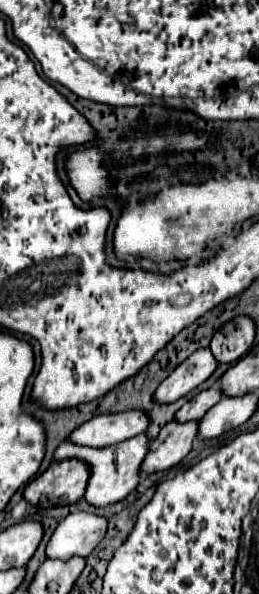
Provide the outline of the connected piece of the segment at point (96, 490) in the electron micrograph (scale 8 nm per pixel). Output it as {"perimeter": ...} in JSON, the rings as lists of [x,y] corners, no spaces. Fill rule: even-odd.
{"perimeter":[[[138,434],[130,440],[124,440],[120,444],[112,444],[112,446],[104,446],[104,448],[80,446],[80,444],[66,440],[54,452],[54,460],[62,460],[62,458],[84,460],[90,466],[90,472],[92,472],[84,500],[92,506],[110,506],[110,504],[124,500],[138,486],[138,480],[140,480],[140,474],[142,474],[142,462],[144,462],[148,450],[150,450],[148,434]]]}

